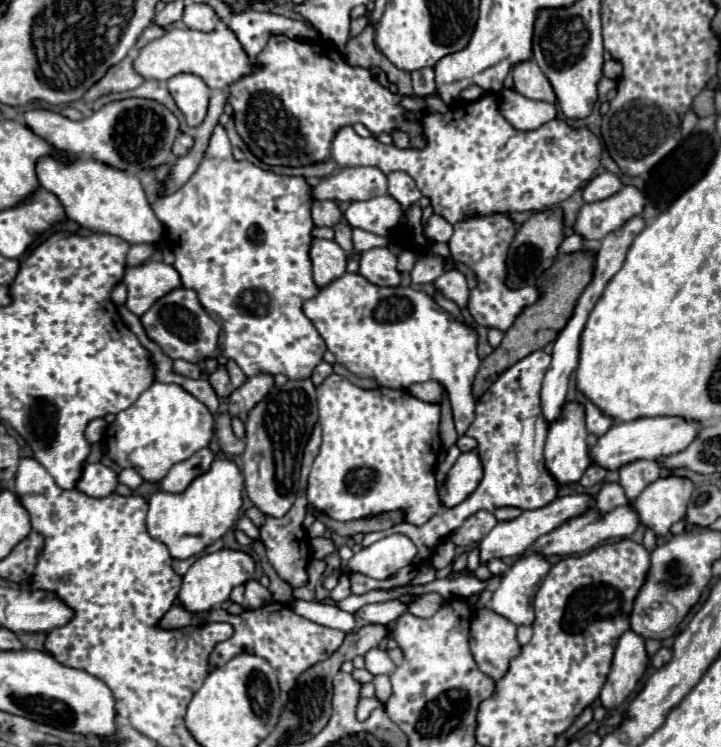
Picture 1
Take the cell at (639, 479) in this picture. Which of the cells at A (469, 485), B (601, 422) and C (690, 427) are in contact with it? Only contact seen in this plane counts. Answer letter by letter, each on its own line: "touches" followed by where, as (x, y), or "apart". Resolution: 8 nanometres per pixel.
A: apart
B: apart
C: touches (637, 460)

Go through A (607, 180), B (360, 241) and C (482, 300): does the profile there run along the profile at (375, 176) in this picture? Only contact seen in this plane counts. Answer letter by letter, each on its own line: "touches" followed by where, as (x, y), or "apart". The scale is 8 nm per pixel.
A: touches (589, 180)
B: apart
C: touches (481, 216)

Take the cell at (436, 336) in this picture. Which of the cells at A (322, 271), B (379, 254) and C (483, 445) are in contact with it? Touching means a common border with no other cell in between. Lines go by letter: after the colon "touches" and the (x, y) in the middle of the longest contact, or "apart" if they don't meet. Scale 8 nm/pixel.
A: touches (333, 280)
B: touches (376, 284)
C: touches (474, 416)

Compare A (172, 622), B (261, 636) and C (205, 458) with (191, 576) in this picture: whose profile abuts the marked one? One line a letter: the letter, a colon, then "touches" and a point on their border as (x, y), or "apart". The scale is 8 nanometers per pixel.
A: touches (188, 609)
B: touches (214, 608)
C: apart

